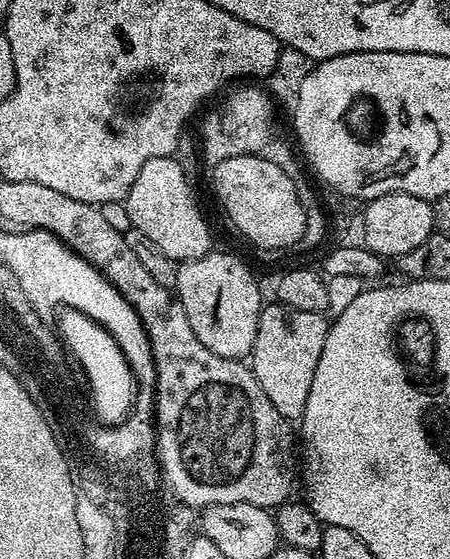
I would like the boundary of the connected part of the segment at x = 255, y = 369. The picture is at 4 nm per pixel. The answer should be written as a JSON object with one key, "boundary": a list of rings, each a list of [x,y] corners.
{"boundary":[[[279,304],[265,305],[260,311],[258,332],[250,355],[250,369],[258,380],[266,400],[278,408],[282,417],[289,420],[303,419],[306,400],[310,400],[310,384],[314,384],[314,368],[326,345],[330,325],[324,314],[298,312],[298,308]]]}

